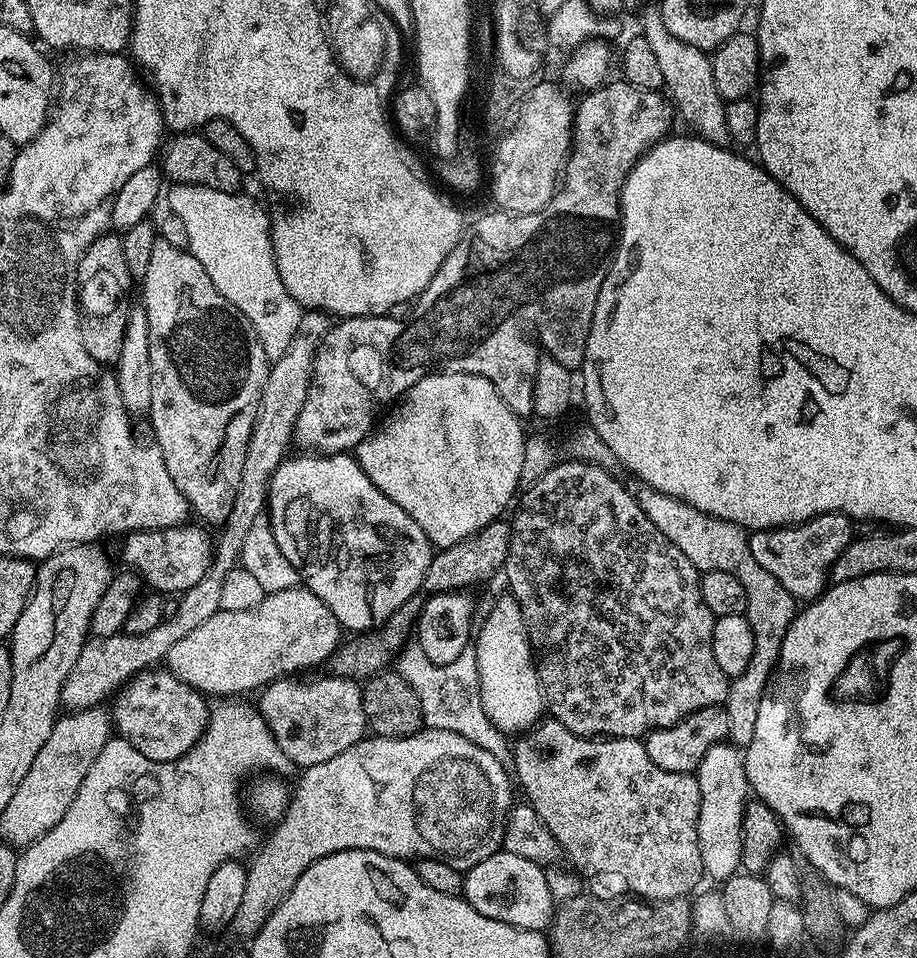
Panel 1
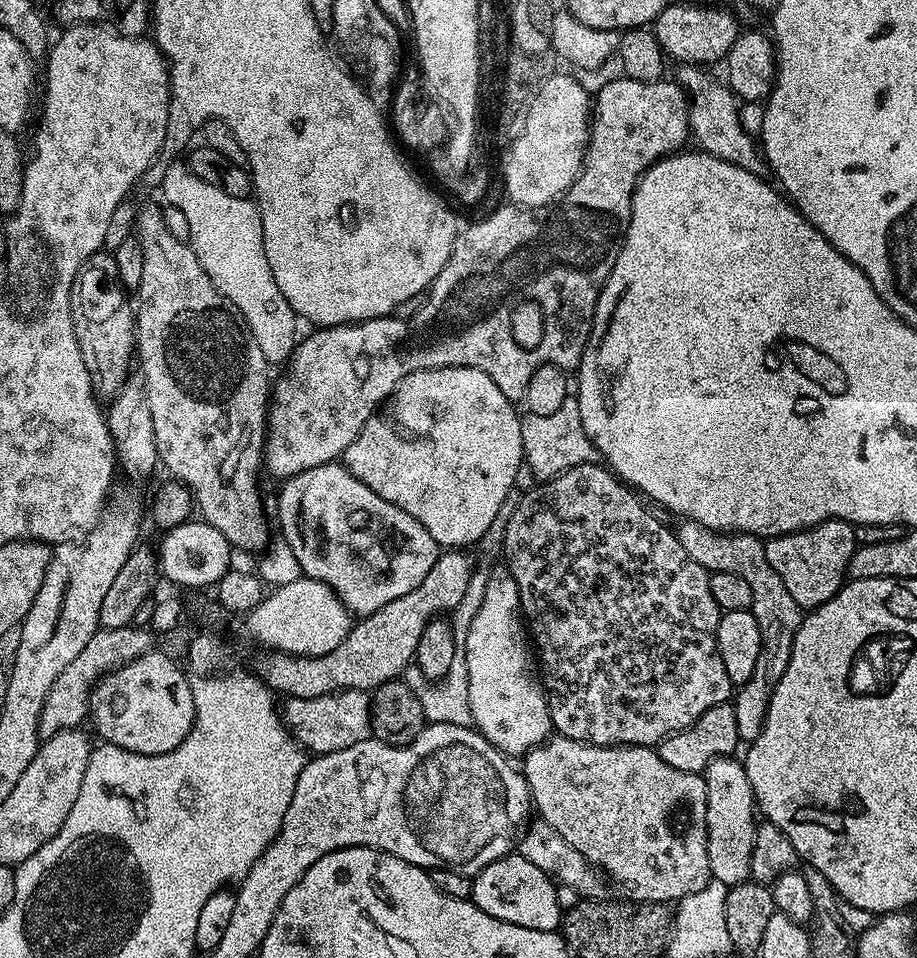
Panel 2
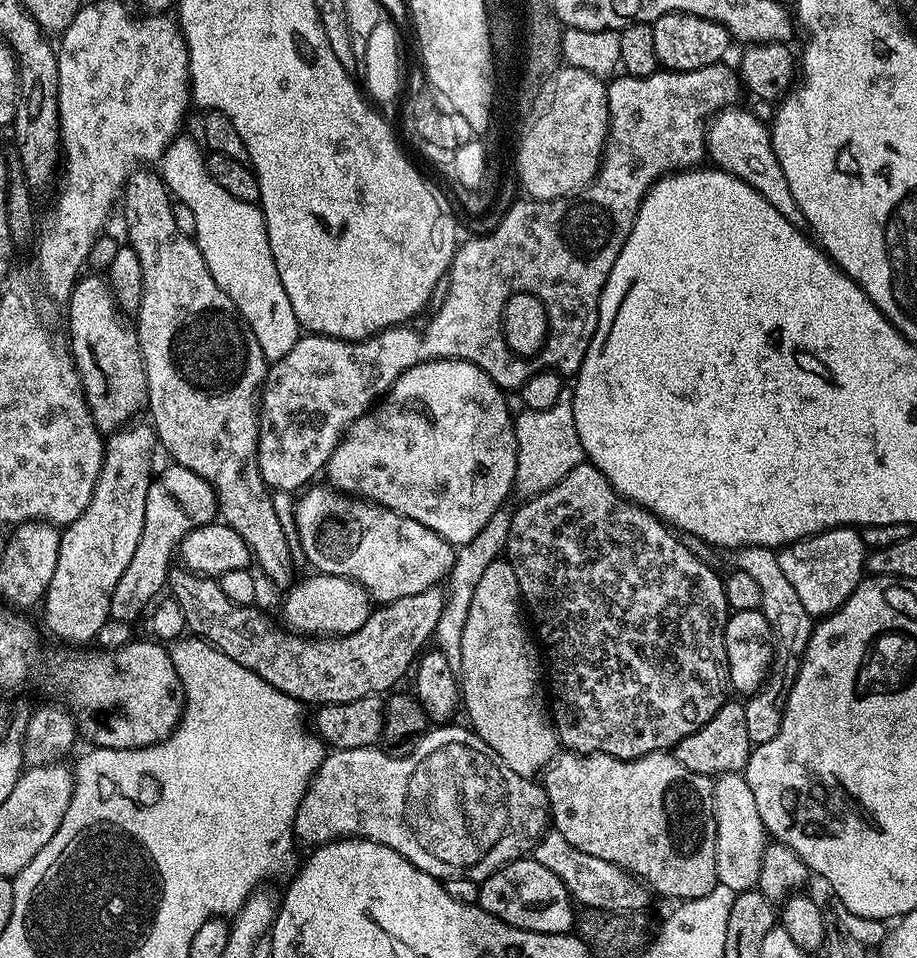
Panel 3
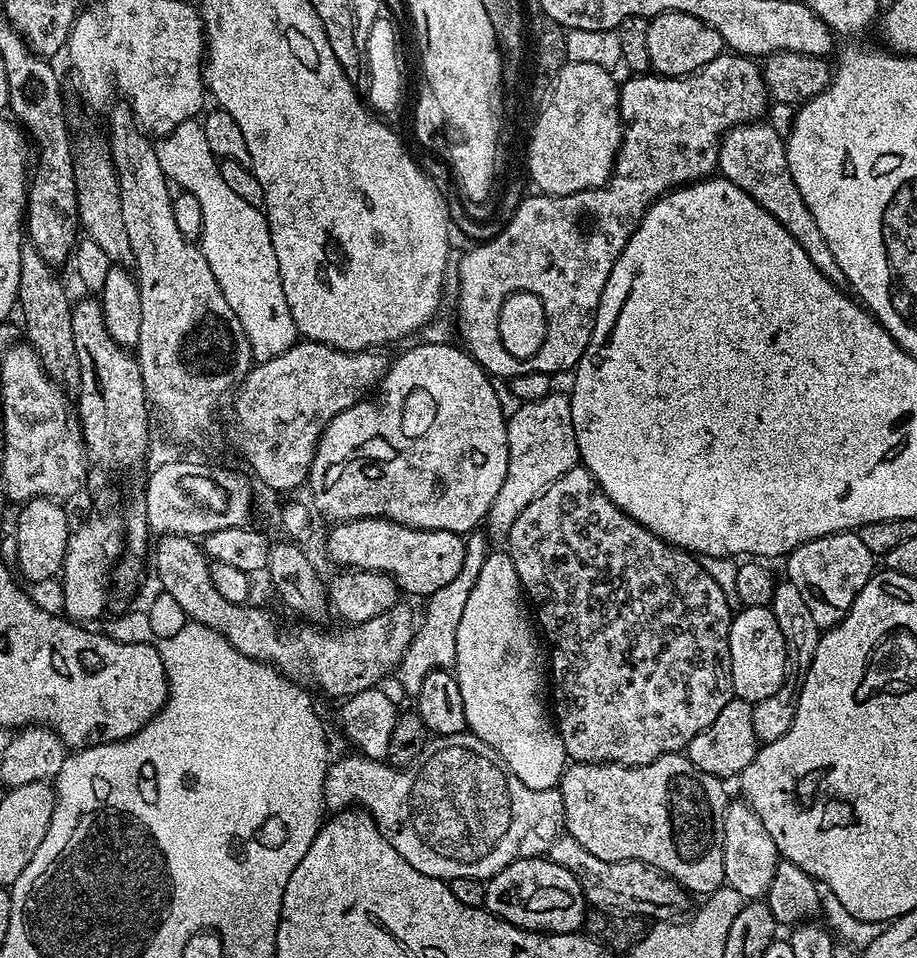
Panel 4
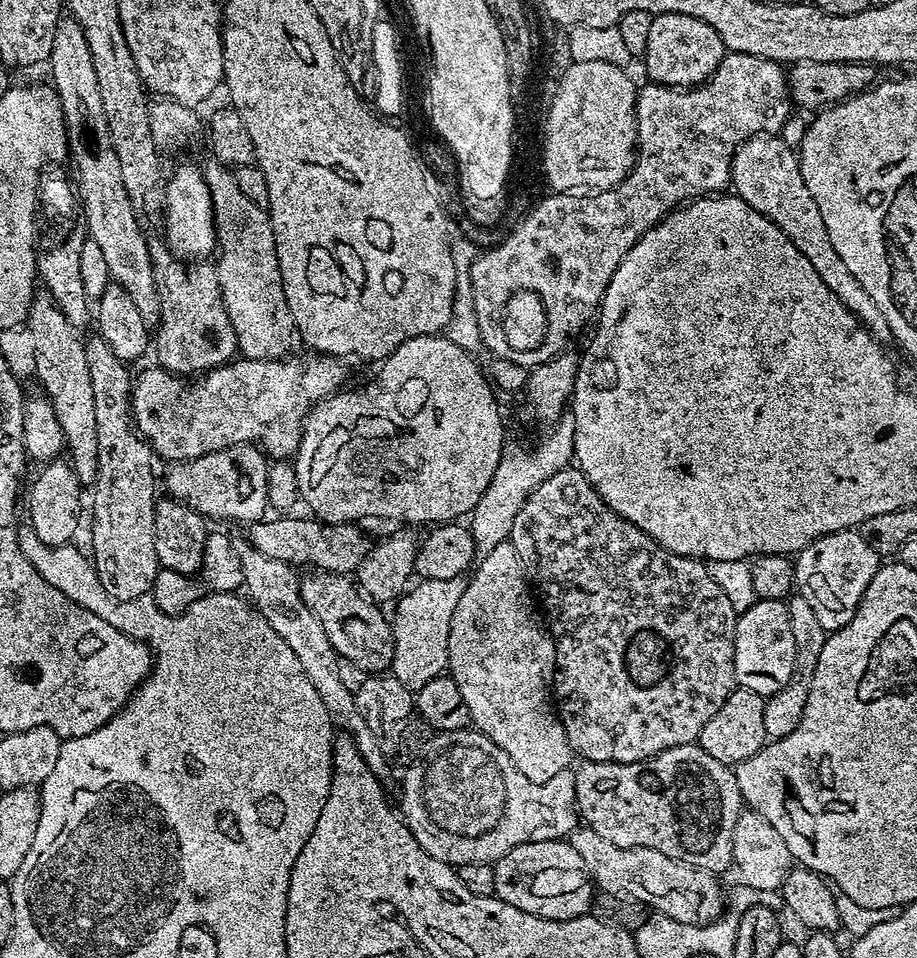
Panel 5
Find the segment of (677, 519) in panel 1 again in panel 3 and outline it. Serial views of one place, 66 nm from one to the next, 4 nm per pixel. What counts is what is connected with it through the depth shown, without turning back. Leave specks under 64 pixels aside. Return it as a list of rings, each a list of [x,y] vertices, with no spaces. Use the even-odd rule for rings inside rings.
[[[744,547],[735,549],[735,571],[750,574],[754,582],[758,582],[758,590],[762,590],[762,611],[766,622],[770,622],[772,631],[772,666],[757,692],[751,693],[743,701],[746,710],[746,730],[750,733],[753,746],[770,742],[774,734],[778,734],[778,726],[782,726],[784,703],[788,700],[788,691],[794,686],[798,670],[804,661],[806,646],[812,637],[814,618],[802,606],[794,586],[790,586],[786,574],[782,574],[782,566],[778,566],[778,558],[773,549],[766,547]]]

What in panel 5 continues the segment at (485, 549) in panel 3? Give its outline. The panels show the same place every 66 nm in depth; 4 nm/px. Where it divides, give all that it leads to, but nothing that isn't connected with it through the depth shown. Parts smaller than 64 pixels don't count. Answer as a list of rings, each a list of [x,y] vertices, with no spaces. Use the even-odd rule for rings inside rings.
[[[421,585],[409,589],[397,600],[391,621],[395,653],[390,672],[396,678],[395,683],[409,694],[420,692],[426,684],[447,671],[450,626],[460,595],[457,589],[454,591],[450,586]]]

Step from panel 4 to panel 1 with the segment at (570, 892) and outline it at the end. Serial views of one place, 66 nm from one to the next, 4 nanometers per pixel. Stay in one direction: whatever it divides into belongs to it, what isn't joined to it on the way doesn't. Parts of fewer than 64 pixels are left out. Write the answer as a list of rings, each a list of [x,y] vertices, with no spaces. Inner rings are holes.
[[[503,850],[495,852],[490,858],[478,862],[476,866],[463,873],[463,897],[478,914],[486,914],[486,918],[494,918],[498,922],[506,922],[510,926],[529,928],[535,932],[547,929],[554,915],[554,893],[547,886],[545,869],[541,865],[530,862],[526,858],[518,858],[518,854],[510,854]]]

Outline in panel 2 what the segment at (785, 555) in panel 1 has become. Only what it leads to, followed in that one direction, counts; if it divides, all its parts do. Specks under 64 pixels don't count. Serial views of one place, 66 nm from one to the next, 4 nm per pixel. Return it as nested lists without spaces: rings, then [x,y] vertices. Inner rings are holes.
[[[823,520],[812,528],[774,536],[764,540],[766,562],[782,578],[782,586],[790,590],[794,602],[805,610],[811,610],[830,602],[834,594],[844,587],[848,576],[848,563],[858,547],[856,528],[844,520]]]

